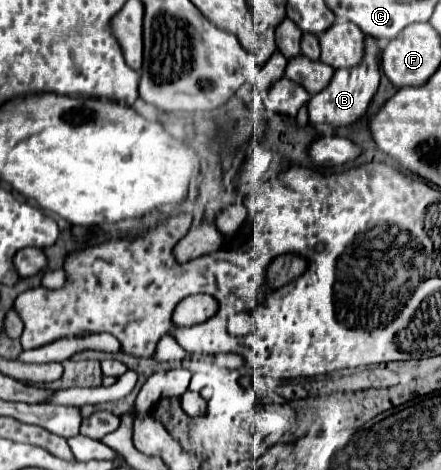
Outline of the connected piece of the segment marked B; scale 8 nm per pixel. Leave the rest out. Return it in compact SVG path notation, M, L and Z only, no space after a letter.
M366 37L364 63L360 63L360 67L354 67L354 69L336 71L330 85L310 99L310 103L308 103L310 125L316 127L316 125L324 123L324 125L330 125L330 129L338 129L338 127L348 127L348 125L356 123L358 119L362 119L378 89L378 81L380 81L378 69L380 69L378 67L378 45L374 43L374 39Z

